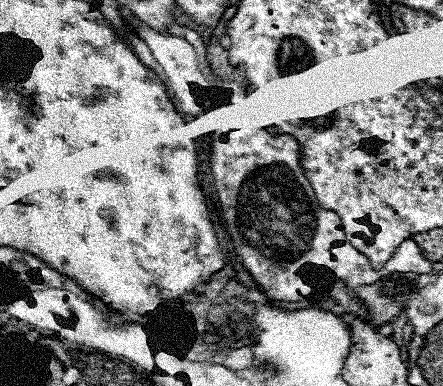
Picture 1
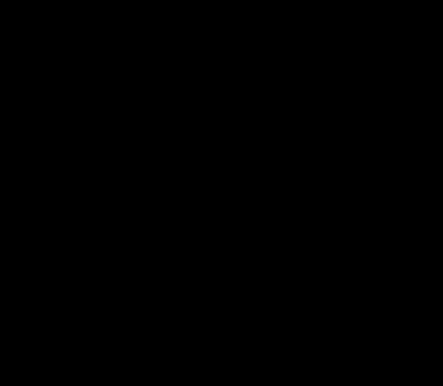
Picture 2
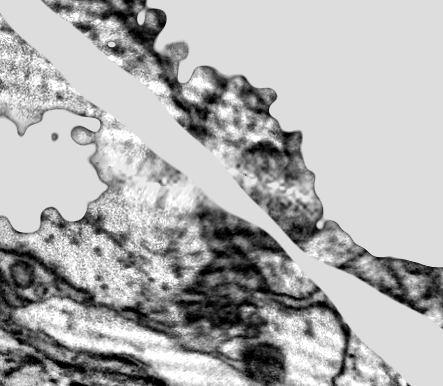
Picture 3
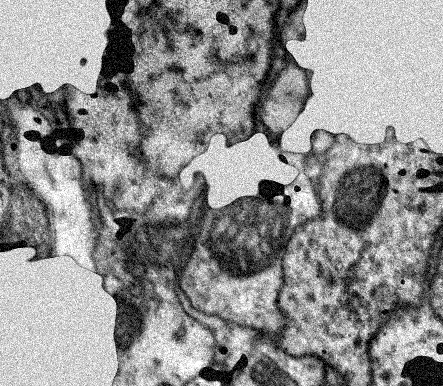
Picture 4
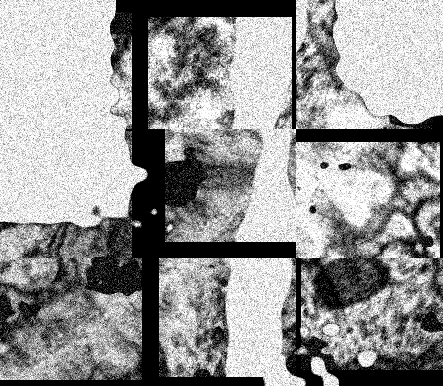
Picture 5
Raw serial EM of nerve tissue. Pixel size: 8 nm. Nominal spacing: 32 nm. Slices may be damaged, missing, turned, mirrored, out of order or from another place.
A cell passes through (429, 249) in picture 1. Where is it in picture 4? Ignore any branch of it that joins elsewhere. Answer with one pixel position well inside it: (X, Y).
(333, 380)

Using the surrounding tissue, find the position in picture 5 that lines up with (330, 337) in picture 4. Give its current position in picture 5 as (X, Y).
(185, 348)

